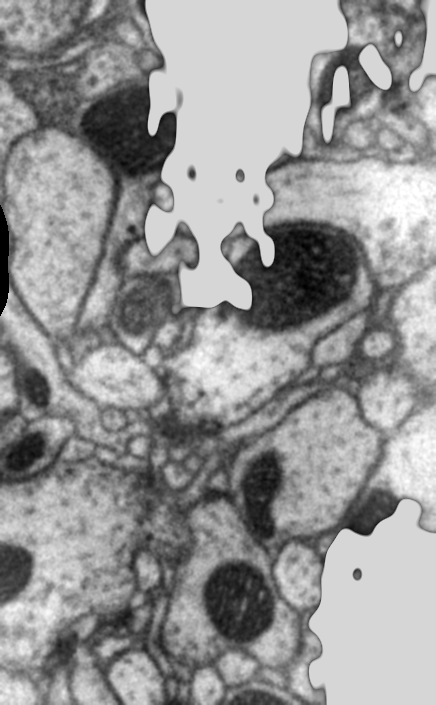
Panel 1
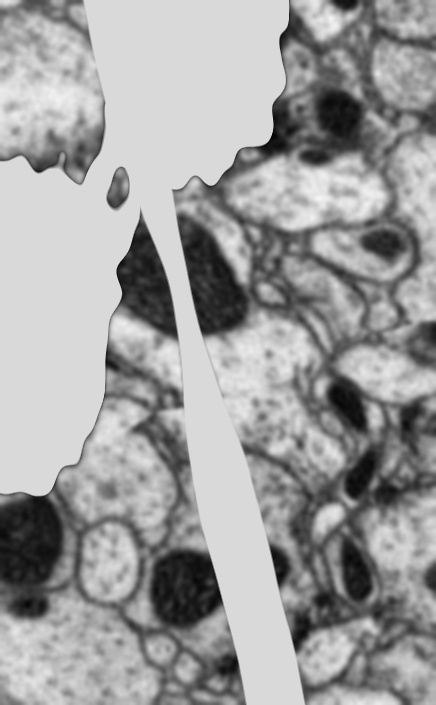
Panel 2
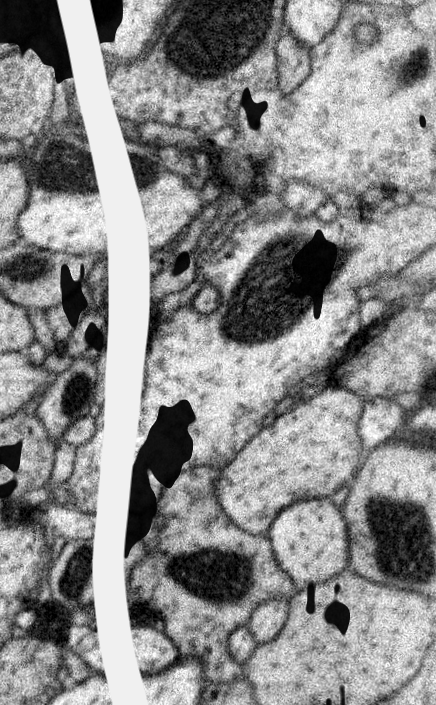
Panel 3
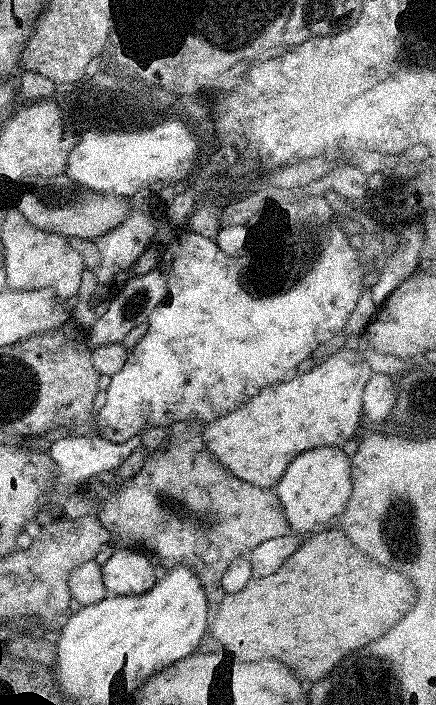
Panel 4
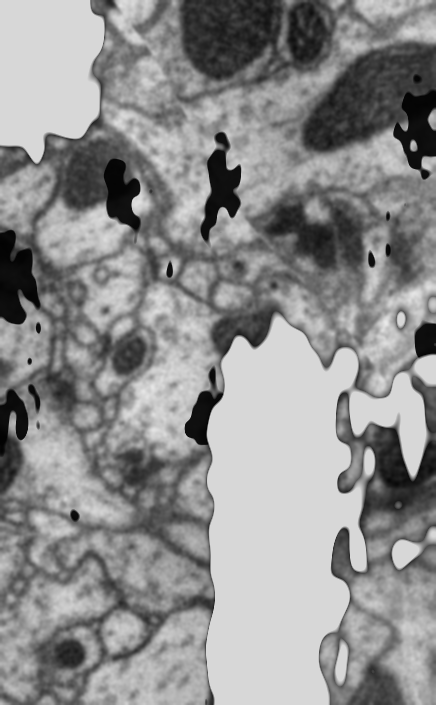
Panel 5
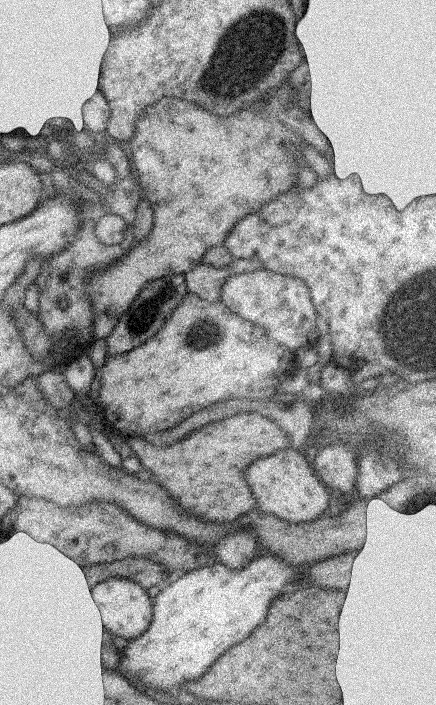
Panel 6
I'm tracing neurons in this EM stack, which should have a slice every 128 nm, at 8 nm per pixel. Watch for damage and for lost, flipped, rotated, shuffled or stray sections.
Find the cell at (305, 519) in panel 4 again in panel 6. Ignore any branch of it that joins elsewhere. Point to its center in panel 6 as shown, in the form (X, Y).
(285, 486)

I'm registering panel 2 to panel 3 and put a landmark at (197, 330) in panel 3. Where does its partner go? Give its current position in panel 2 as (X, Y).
(273, 318)

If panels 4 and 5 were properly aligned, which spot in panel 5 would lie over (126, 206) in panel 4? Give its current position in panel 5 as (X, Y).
(108, 270)

